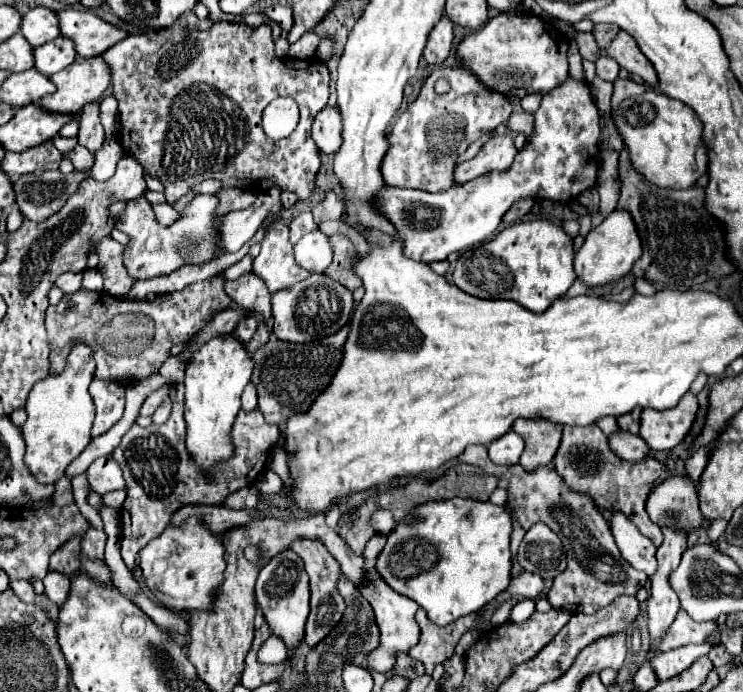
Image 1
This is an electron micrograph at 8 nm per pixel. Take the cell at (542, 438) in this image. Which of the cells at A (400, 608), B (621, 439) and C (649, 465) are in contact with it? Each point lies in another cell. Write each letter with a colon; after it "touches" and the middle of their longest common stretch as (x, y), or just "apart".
A: apart
B: apart
C: touches (558, 445)

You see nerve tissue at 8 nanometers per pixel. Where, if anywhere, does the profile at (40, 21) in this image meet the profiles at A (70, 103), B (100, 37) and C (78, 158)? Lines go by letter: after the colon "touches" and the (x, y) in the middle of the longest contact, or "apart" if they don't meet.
A: apart
B: touches (59, 22)
C: apart

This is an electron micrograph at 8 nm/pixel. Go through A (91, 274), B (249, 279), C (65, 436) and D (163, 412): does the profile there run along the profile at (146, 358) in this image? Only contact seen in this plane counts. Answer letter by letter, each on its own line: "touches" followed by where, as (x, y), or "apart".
A: touches (92, 290)
B: touches (227, 294)
C: touches (71, 351)
D: apart

